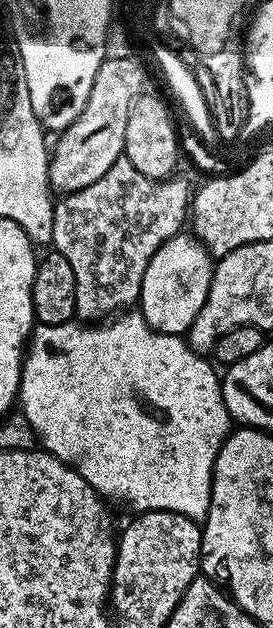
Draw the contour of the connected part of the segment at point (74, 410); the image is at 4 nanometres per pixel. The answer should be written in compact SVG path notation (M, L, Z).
M137 309L126 310L124 313L118 314L112 321L101 321L96 325L82 325L77 321L54 327L37 325L34 326L27 340L27 350L24 352L21 364L19 411L25 416L39 443L41 441L40 446L62 463L72 465L97 490L98 495L102 497L110 495L113 499L122 499L123 502L130 503L135 509L134 512L137 513L174 511L180 515L186 515L188 519L201 521L209 511L215 457L231 430L231 416L223 401L221 379L219 371L217 375L216 369L218 370L204 354L194 351L182 336L164 335L146 325L145 318Z

